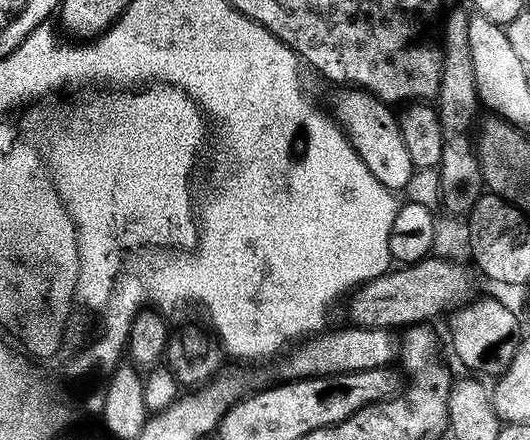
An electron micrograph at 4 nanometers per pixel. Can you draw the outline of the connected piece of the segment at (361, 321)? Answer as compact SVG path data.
M427 257L419 263L399 266L385 275L370 279L349 296L350 323L355 327L384 327L405 329L426 325L437 315L445 316L455 308L475 298L476 283L456 261L447 258Z

